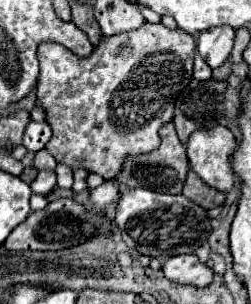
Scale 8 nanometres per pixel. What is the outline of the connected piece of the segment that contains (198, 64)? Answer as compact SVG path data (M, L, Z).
M195 54L195 68L193 68L195 72L193 72L193 76L197 78L197 80L209 80L211 78L211 68L207 68L207 64Z

